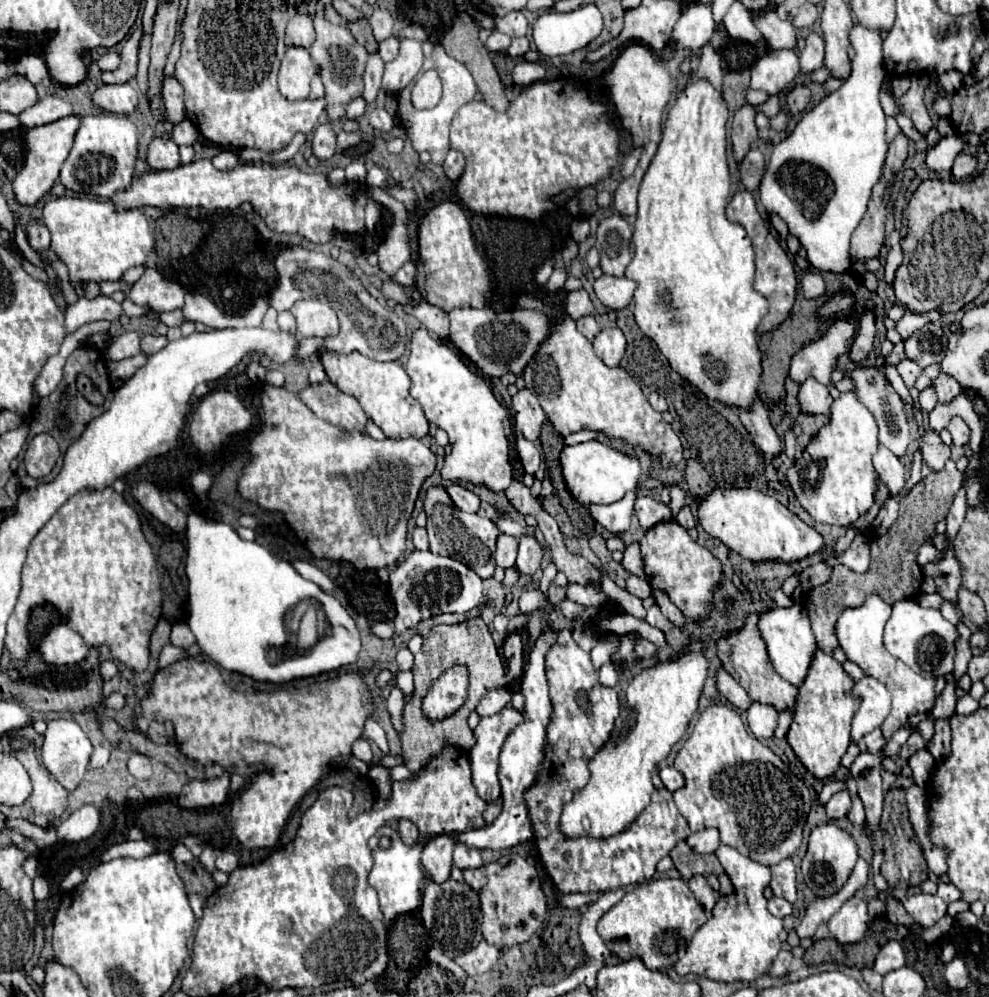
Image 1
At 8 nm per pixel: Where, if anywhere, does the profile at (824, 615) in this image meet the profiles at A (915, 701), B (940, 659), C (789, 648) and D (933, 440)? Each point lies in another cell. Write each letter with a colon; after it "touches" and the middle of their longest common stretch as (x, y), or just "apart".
A: touches (857, 607)
B: touches (900, 600)
C: touches (812, 631)
D: touches (943, 467)

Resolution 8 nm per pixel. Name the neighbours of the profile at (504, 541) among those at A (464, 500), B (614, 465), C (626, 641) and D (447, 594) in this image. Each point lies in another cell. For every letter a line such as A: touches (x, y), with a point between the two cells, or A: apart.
A: apart
B: apart
C: apart
D: apart

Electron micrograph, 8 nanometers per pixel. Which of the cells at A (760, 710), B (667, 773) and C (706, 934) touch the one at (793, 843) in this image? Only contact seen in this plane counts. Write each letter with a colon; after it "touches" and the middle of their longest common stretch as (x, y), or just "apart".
A: touches (751, 732)
B: touches (682, 777)
C: touches (745, 855)

